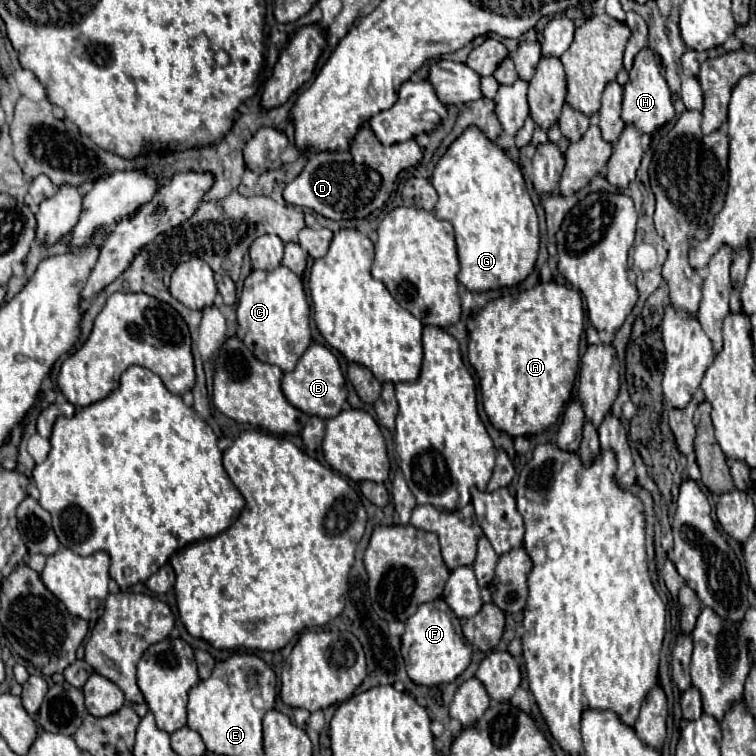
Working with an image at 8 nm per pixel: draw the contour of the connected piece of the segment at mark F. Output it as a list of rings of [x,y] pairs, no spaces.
[[[443,598],[421,604],[417,612],[405,622],[401,648],[403,648],[403,660],[409,678],[421,686],[451,684],[471,662],[471,646],[455,630],[453,612]]]

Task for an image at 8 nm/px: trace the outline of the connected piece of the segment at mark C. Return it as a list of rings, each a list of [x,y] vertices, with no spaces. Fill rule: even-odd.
[[[279,266],[273,272],[253,270],[245,278],[245,286],[237,304],[237,322],[243,344],[251,348],[257,360],[273,364],[283,372],[291,372],[311,344],[309,304],[301,278],[285,266]]]

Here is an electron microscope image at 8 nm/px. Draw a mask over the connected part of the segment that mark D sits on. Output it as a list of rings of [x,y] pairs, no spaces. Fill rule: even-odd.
[[[361,126],[349,150],[313,152],[303,172],[291,184],[285,186],[283,198],[287,204],[311,208],[313,212],[329,220],[367,218],[371,212],[379,210],[387,202],[393,190],[393,182],[397,180],[397,174],[417,164],[421,158],[423,150],[415,140],[383,146],[369,126]]]

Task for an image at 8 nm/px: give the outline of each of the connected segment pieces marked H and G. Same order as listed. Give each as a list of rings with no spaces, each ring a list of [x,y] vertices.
[[[645,48],[635,56],[633,68],[629,72],[629,82],[625,84],[625,92],[623,92],[621,120],[625,124],[635,124],[635,128],[639,128],[641,134],[651,136],[657,128],[667,124],[673,116],[675,116],[675,110],[671,104],[671,92],[669,92],[667,82],[661,74],[661,66],[655,62],[653,52],[649,48]]]
[[[475,126],[467,128],[449,146],[449,150],[437,162],[431,182],[439,194],[435,216],[439,220],[447,220],[453,224],[459,262],[461,262],[461,272],[457,280],[467,290],[487,292],[487,290],[499,290],[505,286],[517,286],[533,272],[537,250],[539,250],[539,226],[537,226],[535,206],[525,190],[525,180],[519,166],[503,150],[499,150],[491,140],[487,140],[479,128]]]

